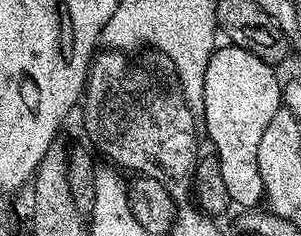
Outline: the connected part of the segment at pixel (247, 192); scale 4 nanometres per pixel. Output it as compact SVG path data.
M226 43L217 46L210 57L203 77L203 107L202 123L214 145L214 153L219 161L224 185L228 189L231 202L242 209L257 208L264 201L264 184L258 171L258 145L261 143L262 133L282 107L283 88L281 78L278 79L275 66L258 59L252 52L237 45Z

